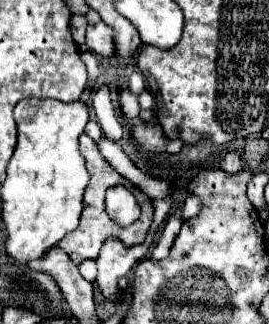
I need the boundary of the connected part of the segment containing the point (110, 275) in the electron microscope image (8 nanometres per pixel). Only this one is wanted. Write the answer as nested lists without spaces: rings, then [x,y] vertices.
[[[112,239],[102,245],[100,257],[96,259],[98,265],[96,283],[108,301],[118,301],[126,295],[126,291],[118,287],[118,279],[128,275],[132,267],[146,255],[148,255],[148,243],[126,249],[126,245],[120,245],[120,241]]]

